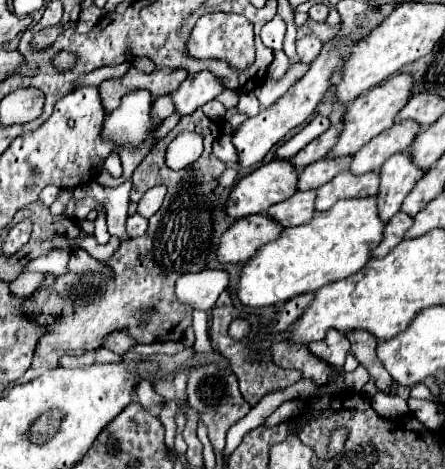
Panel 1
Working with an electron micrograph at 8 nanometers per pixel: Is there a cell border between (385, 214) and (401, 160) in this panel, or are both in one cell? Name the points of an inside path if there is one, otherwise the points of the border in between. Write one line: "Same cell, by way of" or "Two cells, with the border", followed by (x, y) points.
Same cell, by way of (391, 210), (391, 199)

